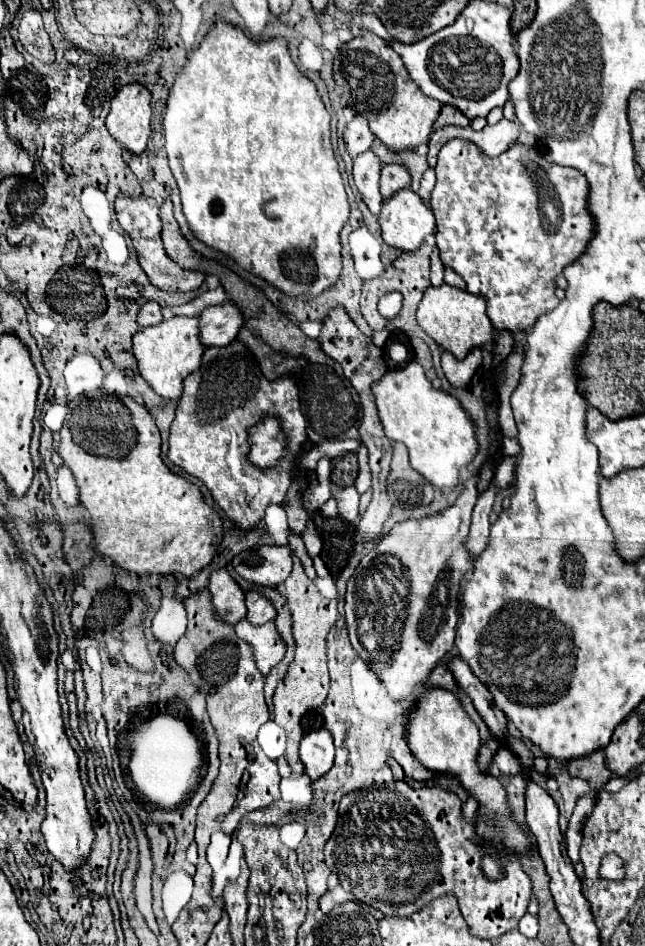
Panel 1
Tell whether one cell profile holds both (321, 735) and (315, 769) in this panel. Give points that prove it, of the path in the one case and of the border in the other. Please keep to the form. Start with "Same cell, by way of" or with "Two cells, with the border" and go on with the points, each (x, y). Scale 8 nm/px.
Same cell, by way of (308, 744)

